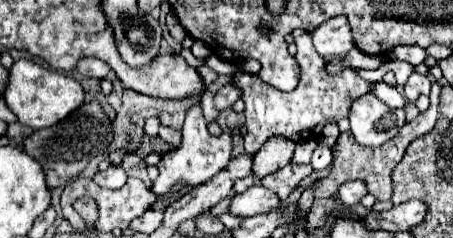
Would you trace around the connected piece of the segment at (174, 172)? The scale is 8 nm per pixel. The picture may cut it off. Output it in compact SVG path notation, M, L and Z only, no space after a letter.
M195 103L195 105L189 107L187 117L185 117L183 143L181 143L179 149L165 153L163 159L159 161L157 165L159 177L153 181L152 190L157 195L164 195L179 179L187 181L193 187L201 185L207 179L211 179L213 175L217 175L221 169L225 169L229 161L231 161L231 135L223 133L219 137L211 137L209 131L207 131L207 123L203 119L203 113L201 113L201 103Z

